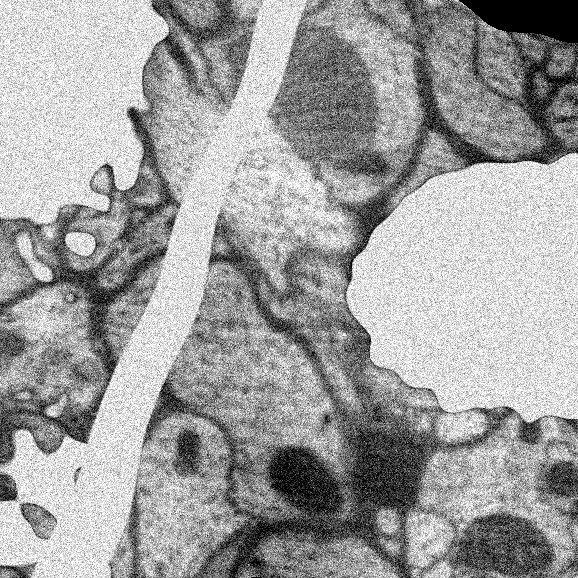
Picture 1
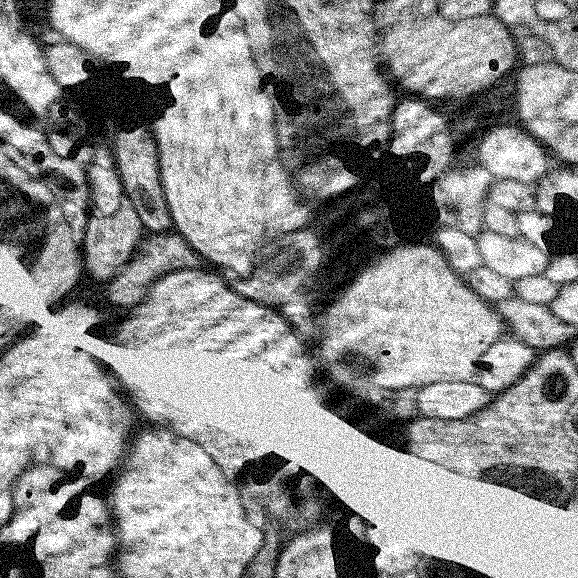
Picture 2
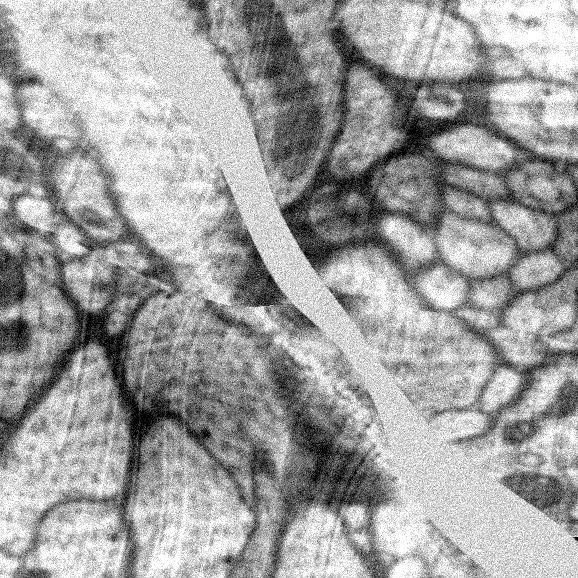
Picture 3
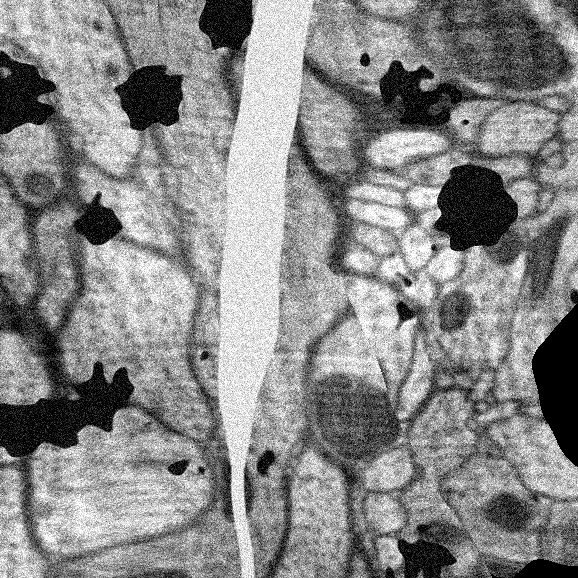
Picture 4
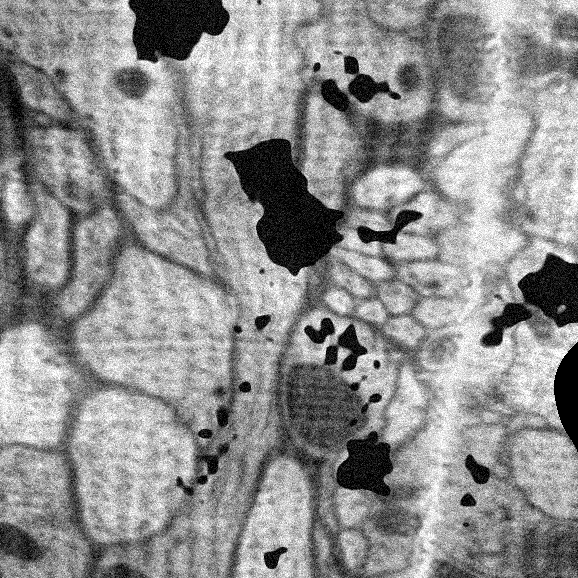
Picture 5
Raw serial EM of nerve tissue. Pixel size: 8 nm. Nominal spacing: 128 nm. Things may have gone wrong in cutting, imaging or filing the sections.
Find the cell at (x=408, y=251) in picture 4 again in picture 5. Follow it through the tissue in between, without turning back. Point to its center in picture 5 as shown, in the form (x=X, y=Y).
(x=399, y=300)

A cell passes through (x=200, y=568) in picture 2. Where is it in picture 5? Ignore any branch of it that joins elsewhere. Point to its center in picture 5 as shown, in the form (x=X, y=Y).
(x=134, y=470)

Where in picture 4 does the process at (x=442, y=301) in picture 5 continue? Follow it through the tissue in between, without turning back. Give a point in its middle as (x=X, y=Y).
(x=445, y=263)

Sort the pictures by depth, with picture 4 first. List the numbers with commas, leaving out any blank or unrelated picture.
4, 5, 3, 2, 1

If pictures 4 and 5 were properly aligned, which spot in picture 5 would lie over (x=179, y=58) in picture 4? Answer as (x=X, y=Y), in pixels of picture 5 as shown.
(x=236, y=96)

